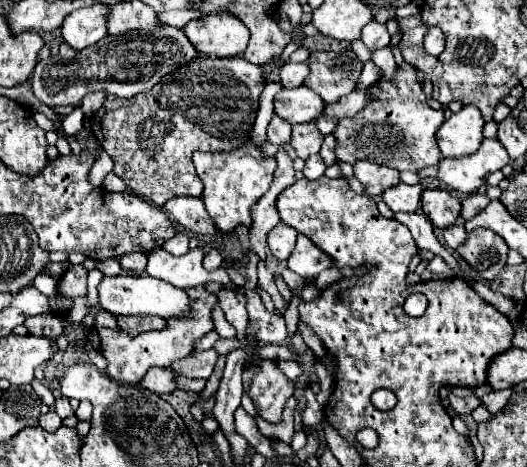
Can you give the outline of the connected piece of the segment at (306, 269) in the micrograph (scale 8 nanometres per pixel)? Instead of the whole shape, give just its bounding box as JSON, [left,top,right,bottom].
[288,234,330,278]

